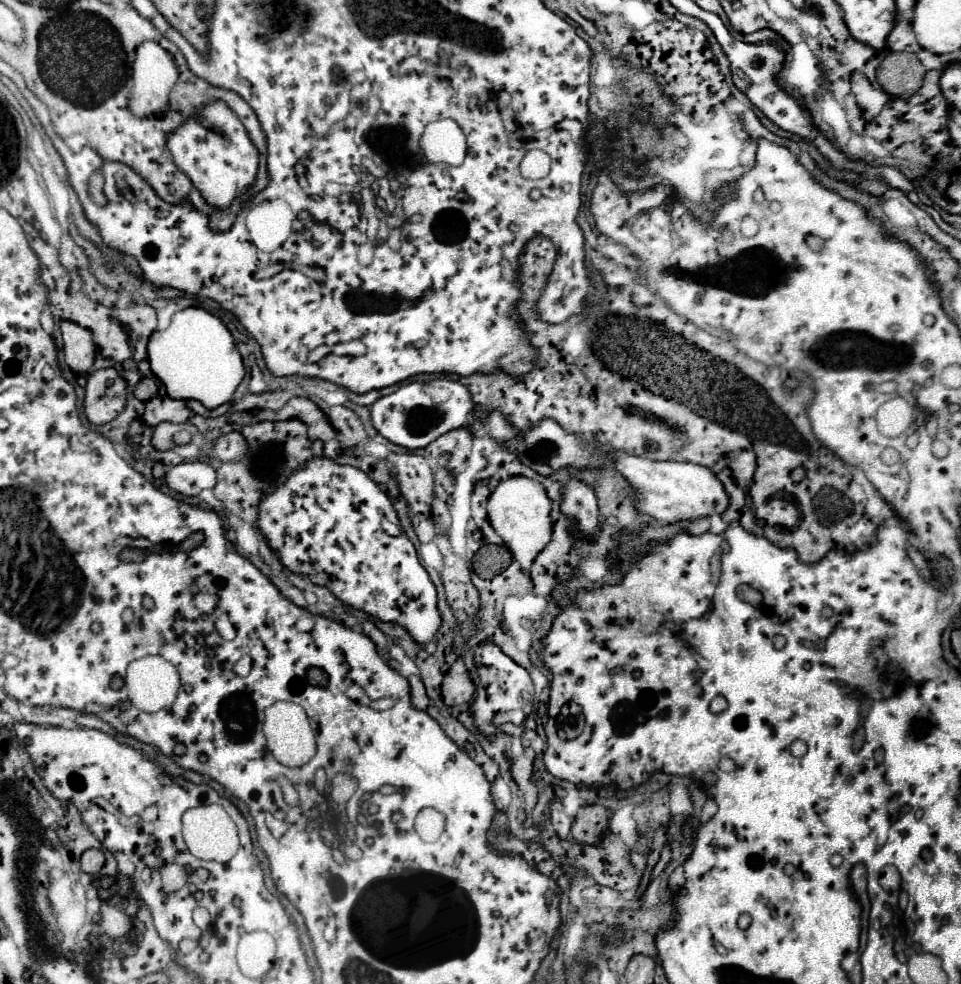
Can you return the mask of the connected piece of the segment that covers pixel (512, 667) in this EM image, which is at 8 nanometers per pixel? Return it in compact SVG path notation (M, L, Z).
M482 641L476 651L474 651L474 665L478 669L480 681L476 687L476 697L470 703L470 713L472 719L478 727L478 731L486 737L494 733L506 733L510 737L522 737L524 727L514 725L514 723L504 723L504 725L494 725L494 715L498 711L510 711L510 709L532 709L532 699L534 699L534 685L524 667L520 667L516 661L512 661L494 641Z

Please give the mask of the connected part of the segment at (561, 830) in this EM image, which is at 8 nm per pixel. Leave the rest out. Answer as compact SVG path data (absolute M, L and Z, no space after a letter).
M554 799L552 805L550 805L550 815L552 815L552 827L556 829L558 837L560 839L566 839L566 835L570 833L572 829L572 823L574 823L574 817L568 817L566 811L564 811L564 805L560 799Z

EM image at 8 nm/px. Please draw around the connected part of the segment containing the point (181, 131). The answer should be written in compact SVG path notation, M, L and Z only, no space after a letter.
M210 101L182 127L170 133L168 149L174 157L174 163L190 177L208 205L218 211L228 209L232 201L246 193L256 181L258 149L252 145L240 119L228 109L224 101Z

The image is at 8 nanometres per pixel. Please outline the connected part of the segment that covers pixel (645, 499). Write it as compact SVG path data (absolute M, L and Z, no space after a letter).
M614 453L618 463L616 469L626 477L626 481L636 489L638 509L662 525L672 525L678 521L696 521L702 517L722 515L728 505L730 497L710 467L690 463L690 461L650 461L644 457L628 455L628 453Z

